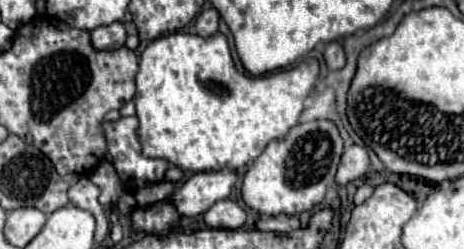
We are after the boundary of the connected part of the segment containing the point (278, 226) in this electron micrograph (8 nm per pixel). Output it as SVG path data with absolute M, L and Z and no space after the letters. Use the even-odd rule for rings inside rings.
M262 215L256 223L256 229L260 231L274 231L274 233L288 233L300 227L300 221L296 215L276 215L276 217L266 217Z

